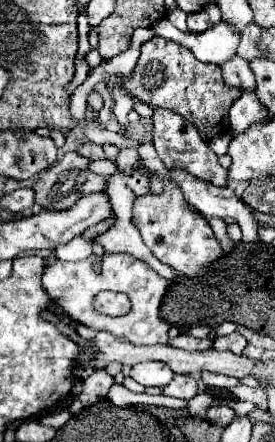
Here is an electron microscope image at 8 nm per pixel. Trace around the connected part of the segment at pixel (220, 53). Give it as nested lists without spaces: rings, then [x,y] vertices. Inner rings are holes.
[[[165,16],[161,22],[153,24],[153,30],[157,36],[163,36],[167,40],[179,42],[181,46],[189,48],[197,60],[211,62],[217,66],[221,66],[221,62],[227,62],[237,52],[241,38],[239,30],[225,20],[219,20],[215,26],[211,26],[205,32],[191,32],[191,30],[181,32]]]

